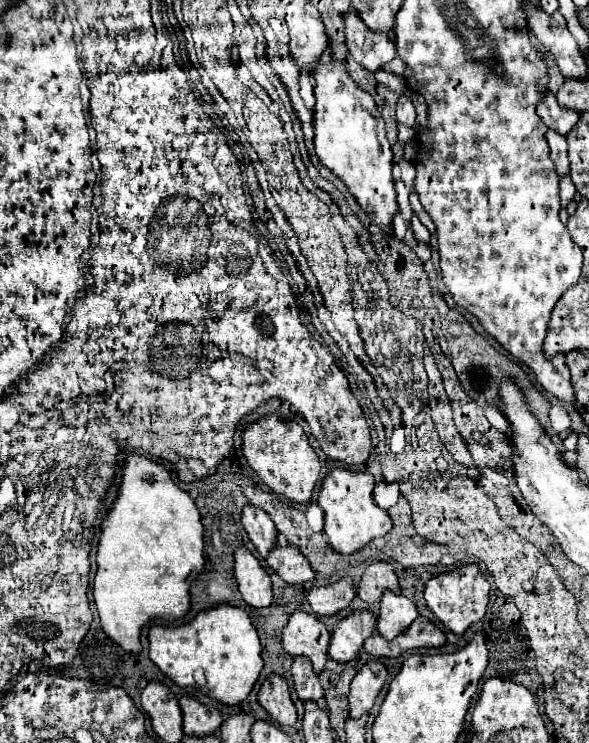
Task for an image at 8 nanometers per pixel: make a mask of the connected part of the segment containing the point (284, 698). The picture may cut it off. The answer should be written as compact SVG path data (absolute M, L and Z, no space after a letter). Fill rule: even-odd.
M269 675L259 689L259 705L279 725L293 725L297 719L295 705L289 695L287 681L281 675Z

